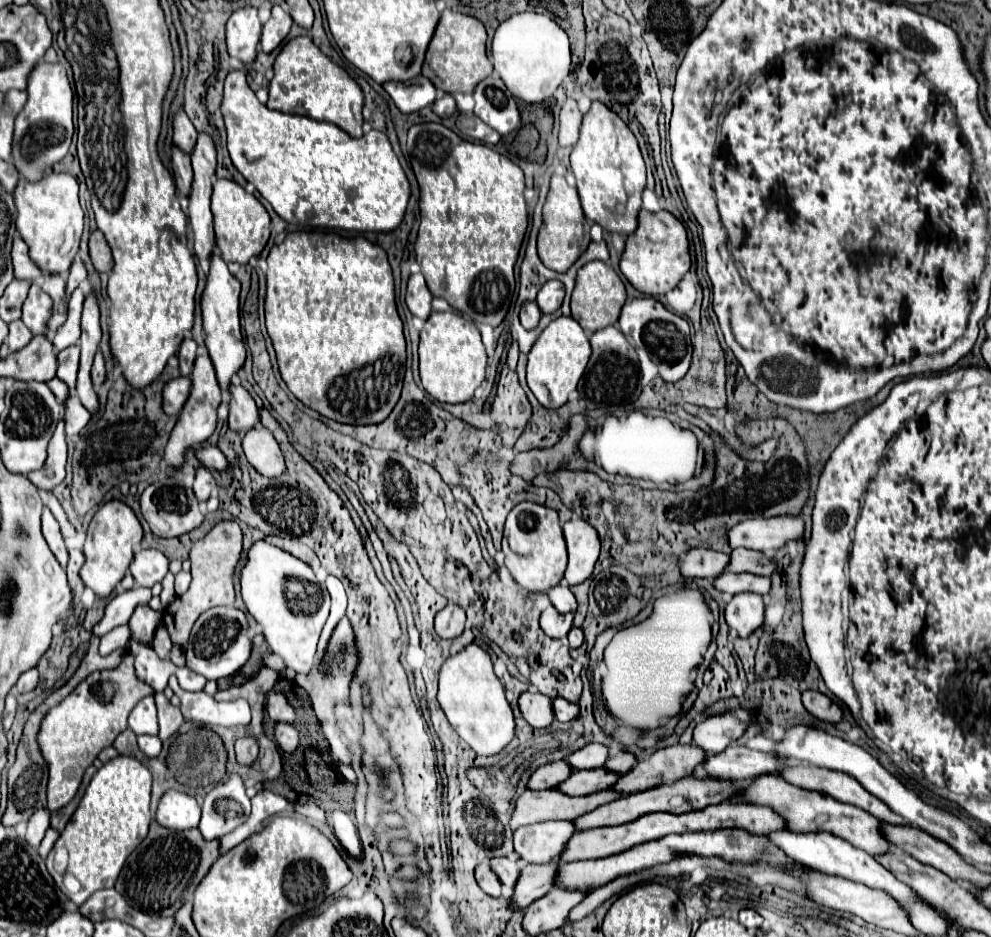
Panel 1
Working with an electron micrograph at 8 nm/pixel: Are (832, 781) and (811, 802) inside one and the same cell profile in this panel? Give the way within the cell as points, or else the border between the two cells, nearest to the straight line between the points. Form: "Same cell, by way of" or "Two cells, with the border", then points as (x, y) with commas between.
Two cells, with the border (780, 776), (791, 785), (805, 788), (807, 791), (816, 791), (817, 793), (829, 795), (829, 797), (841, 801), (841, 803), (860, 807), (874, 817)

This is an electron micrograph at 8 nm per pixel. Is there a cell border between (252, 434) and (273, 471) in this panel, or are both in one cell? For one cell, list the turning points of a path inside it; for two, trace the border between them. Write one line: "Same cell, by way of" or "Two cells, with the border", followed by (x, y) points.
Same cell, by way of (266, 453)

